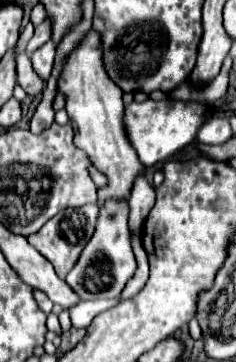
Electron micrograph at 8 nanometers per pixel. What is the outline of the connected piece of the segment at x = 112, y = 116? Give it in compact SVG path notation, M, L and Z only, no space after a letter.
M90 28L88 36L80 40L80 46L76 46L76 50L72 50L68 58L64 58L58 92L66 96L66 112L70 116L72 128L76 128L76 146L84 150L90 164L108 178L106 186L98 188L98 202L104 202L104 198L128 198L134 180L138 176L144 176L146 168L140 164L134 148L126 138L122 124L122 90L108 78L104 70L100 32L96 32L94 28Z

